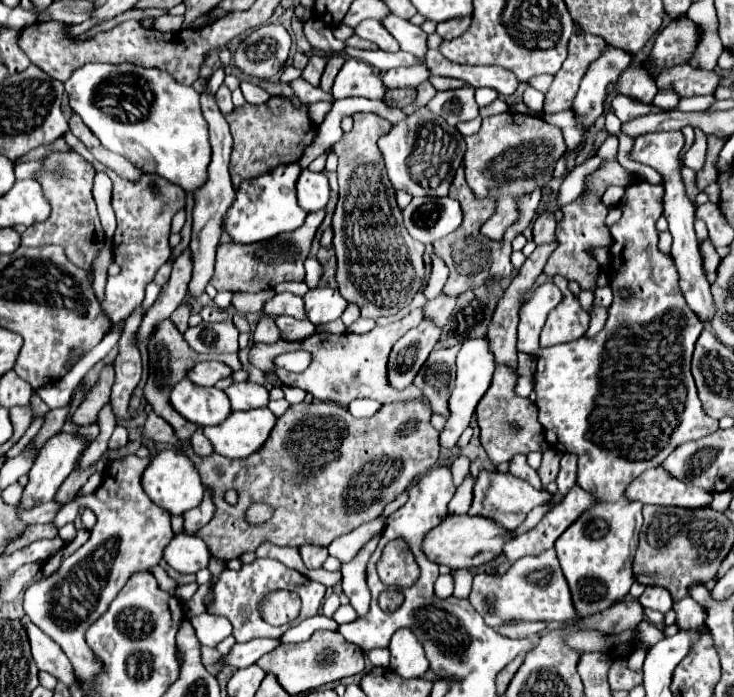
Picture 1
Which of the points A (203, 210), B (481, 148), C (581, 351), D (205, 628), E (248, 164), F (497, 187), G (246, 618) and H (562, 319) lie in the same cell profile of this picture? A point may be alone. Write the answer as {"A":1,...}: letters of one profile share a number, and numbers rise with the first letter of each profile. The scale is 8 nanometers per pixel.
{"A":1,"B":2,"C":3,"D":4,"E":5,"F":2,"G":6,"H":7}

